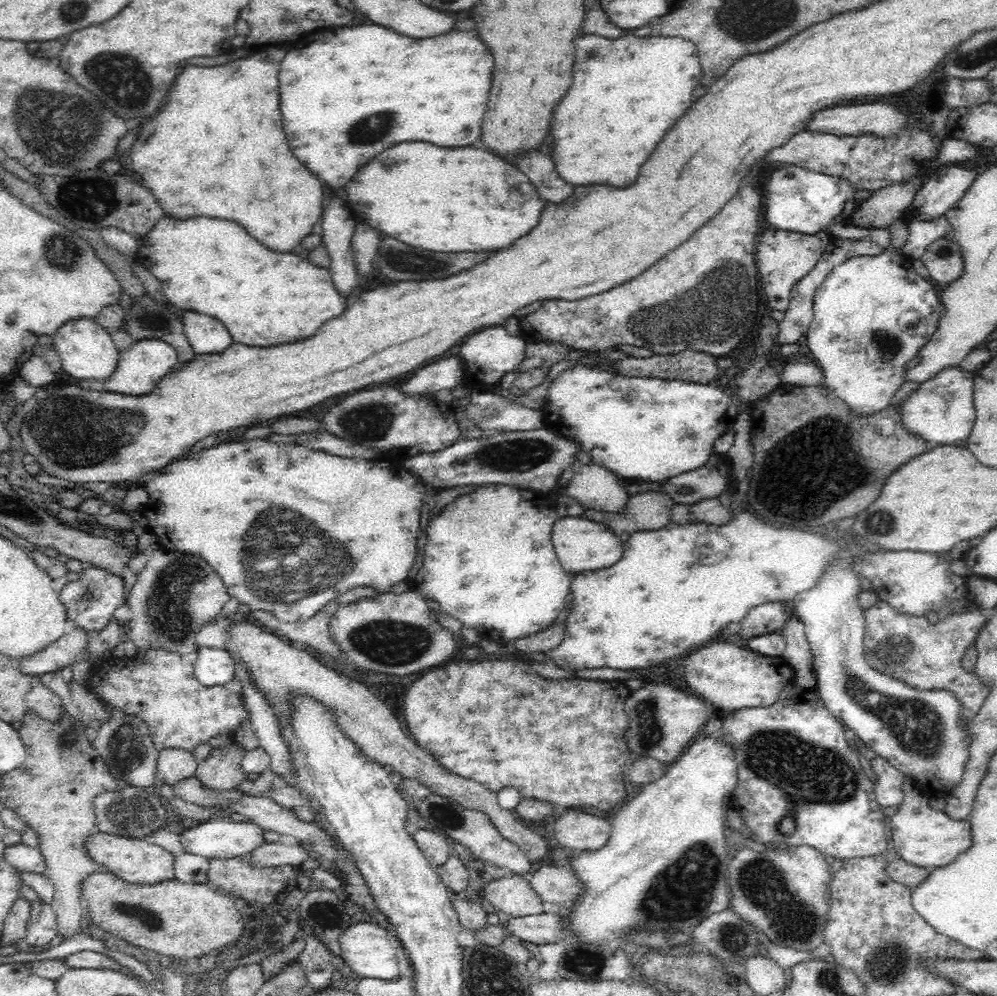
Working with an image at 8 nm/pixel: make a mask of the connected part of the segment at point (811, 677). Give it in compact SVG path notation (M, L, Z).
M797 618L785 624L780 634L786 642L785 652L780 661L786 661L793 670L793 682L802 690L817 690L814 661L805 626Z

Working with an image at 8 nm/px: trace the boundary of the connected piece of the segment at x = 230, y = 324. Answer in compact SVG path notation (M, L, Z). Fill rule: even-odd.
M165 215L156 222L157 224L142 238L138 239L137 261L152 273L154 277L160 281L162 292L166 295L170 305L183 313L185 311L196 311L198 314L215 318L222 322L227 328L227 332L231 334L234 343L252 346L278 346L289 344L290 342L298 342L310 338L318 328L326 321L336 318L346 310L346 299L342 294L338 293L334 283L332 282L331 272L328 268L322 268L312 264L307 258L300 257L291 252L278 253L274 250L266 250L266 246L262 246L258 240L250 238L246 234L246 230L242 230L242 226L234 224L234 222L226 222L226 220L216 220L216 218L188 218L184 222L184 218L171 218Z

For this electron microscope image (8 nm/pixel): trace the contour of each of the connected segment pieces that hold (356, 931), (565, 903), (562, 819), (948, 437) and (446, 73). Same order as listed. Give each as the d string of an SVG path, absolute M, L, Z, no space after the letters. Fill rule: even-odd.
M369 922L352 924L341 934L339 944L343 960L360 978L391 979L399 976L396 944L389 932L379 924Z
M536 865L533 872L527 876L527 880L541 902L557 904L562 908L570 908L582 892L578 877L568 868L556 865Z
M569 808L561 811L559 818L551 825L551 830L554 838L558 840L558 844L564 846L564 848L574 848L574 850L600 850L608 842L611 823L610 819Z
M958 365L936 374L905 397L898 406L901 424L916 437L932 440L937 446L966 446L966 438L974 426L974 374L963 371Z
M366 24L318 30L300 36L289 46L292 48L281 60L278 72L282 126L298 160L302 158L320 182L336 190L344 188L370 158L400 142L424 140L436 146L458 148L470 146L480 138L494 60L474 32L450 32L446 36L414 40L384 26ZM368 122L388 122L386 134L370 134Z

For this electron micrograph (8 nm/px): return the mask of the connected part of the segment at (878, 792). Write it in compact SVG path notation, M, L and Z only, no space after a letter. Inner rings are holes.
M880 756L870 759L869 764L876 776L875 781L872 781L876 801L883 809L888 806L898 808L903 803L905 776L902 771L894 769Z

